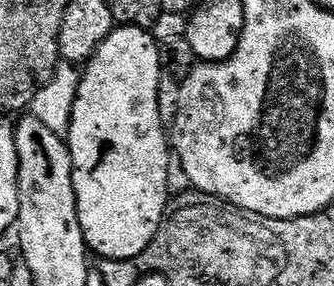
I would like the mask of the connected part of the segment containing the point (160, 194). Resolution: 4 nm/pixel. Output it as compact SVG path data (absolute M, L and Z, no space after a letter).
M121 25L114 28L103 43L94 51L92 57L84 62L83 72L81 73L81 82L79 83L79 95L75 95L75 107L71 111L71 127L67 144L69 154L73 160L73 186L75 187L75 199L77 200L77 214L79 223L83 227L85 244L90 250L101 259L131 259L139 255L155 239L155 231L159 231L162 221L167 216L165 204L171 200L169 191L169 163L171 160L171 141L167 136L167 127L161 121L159 115L159 83L163 76L161 67L161 47L158 38L153 38L154 34L148 29L140 29L138 25Z

